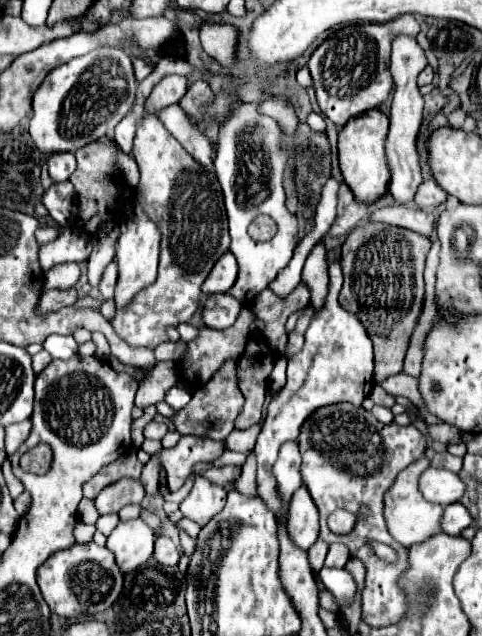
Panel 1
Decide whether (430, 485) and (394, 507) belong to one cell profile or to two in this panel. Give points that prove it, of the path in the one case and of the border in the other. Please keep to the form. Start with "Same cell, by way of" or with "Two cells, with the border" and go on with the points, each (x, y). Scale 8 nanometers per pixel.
Two cells, with the border (432, 466), (421, 475), (419, 489), (427, 501), (445, 506)

